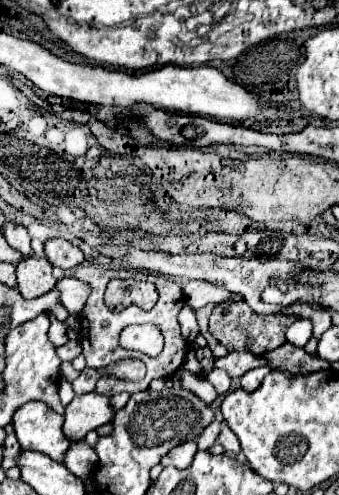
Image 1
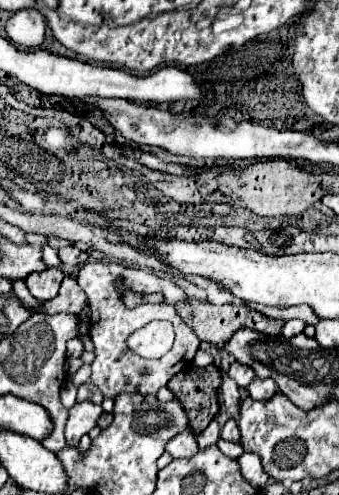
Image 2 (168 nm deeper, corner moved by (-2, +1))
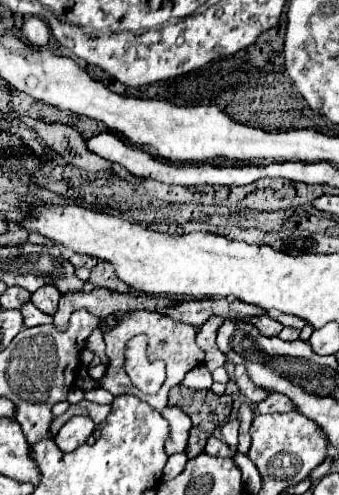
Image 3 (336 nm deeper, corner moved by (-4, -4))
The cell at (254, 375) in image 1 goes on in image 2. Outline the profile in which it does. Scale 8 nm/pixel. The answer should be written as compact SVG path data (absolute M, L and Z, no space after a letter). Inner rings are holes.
M254 377L254 381L250 383L248 387L250 391L250 397L256 399L256 401L268 401L270 397L274 397L278 393L278 385L270 379L258 379Z

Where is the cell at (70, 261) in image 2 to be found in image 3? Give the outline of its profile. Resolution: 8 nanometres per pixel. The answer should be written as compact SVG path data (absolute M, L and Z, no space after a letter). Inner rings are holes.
M74 254L72 258L70 258L70 264L74 266L74 268L92 268L92 266L96 266L96 258L92 258L92 256L88 256L88 254Z

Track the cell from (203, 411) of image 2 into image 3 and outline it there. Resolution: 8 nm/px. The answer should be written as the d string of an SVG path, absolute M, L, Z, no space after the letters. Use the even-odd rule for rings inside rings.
M180 386L180 404L192 420L186 454L188 458L194 458L196 454L204 452L206 440L228 418L232 410L232 398L228 394L218 396L212 390L192 390Z

